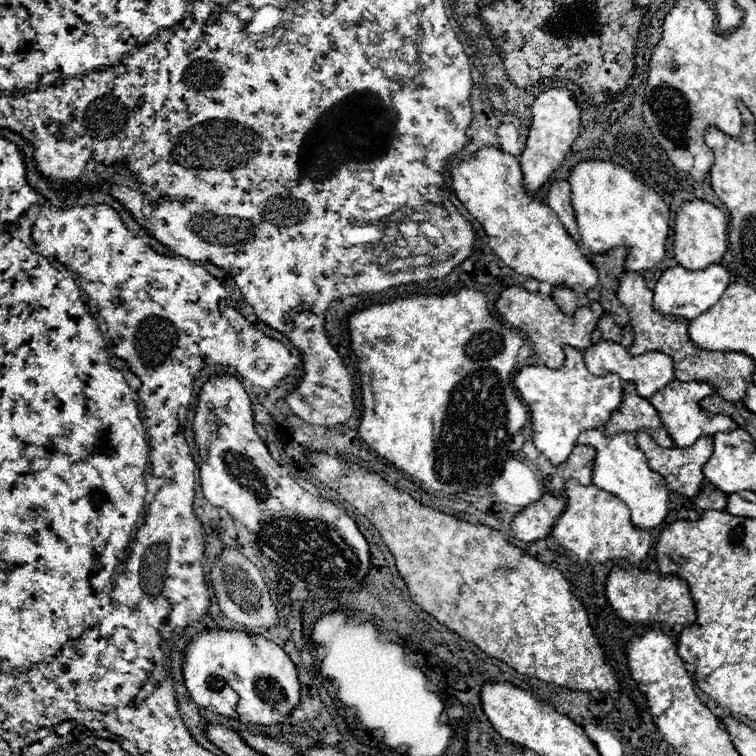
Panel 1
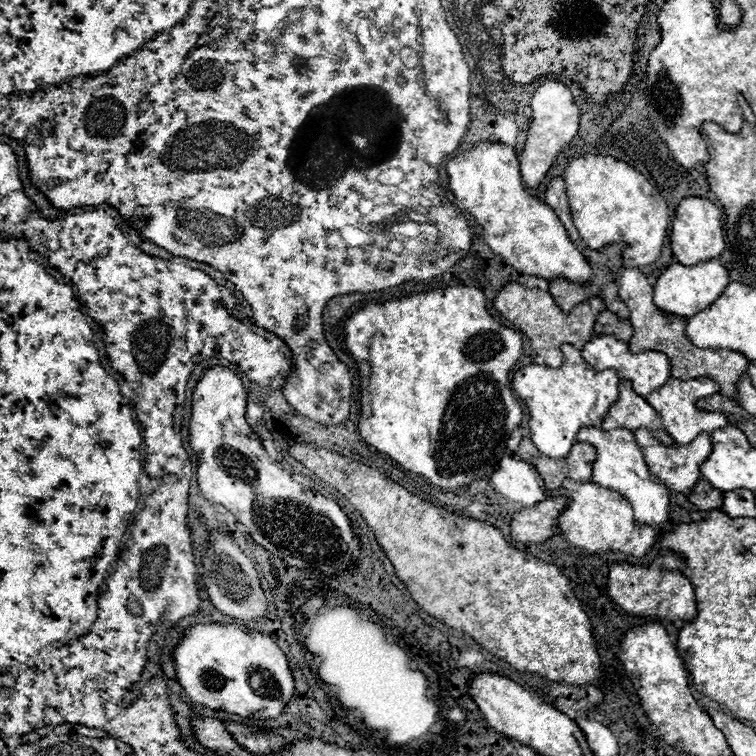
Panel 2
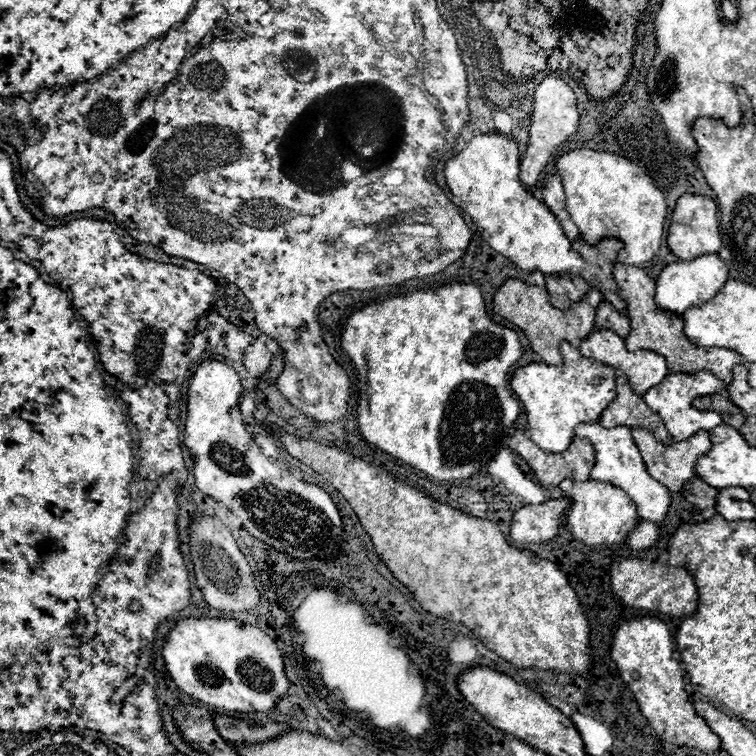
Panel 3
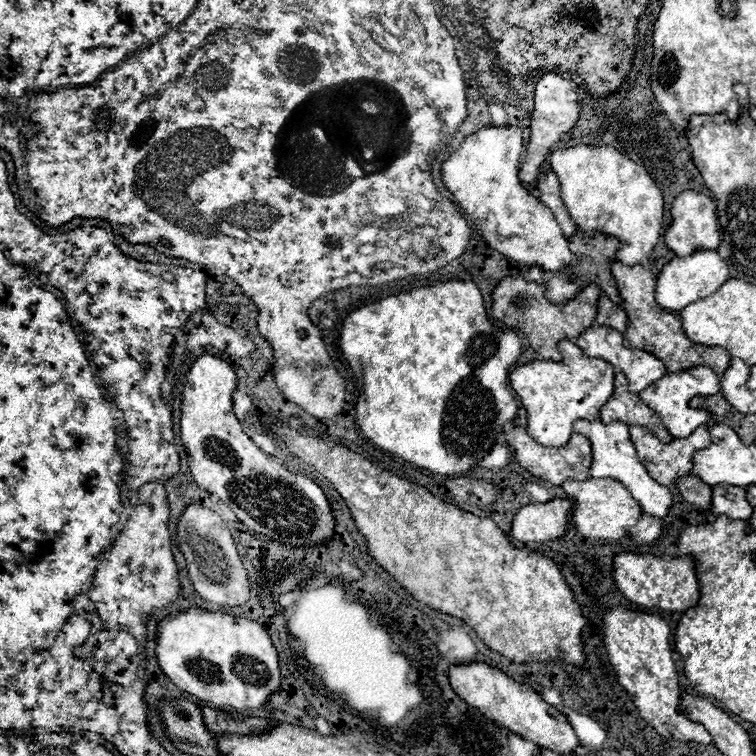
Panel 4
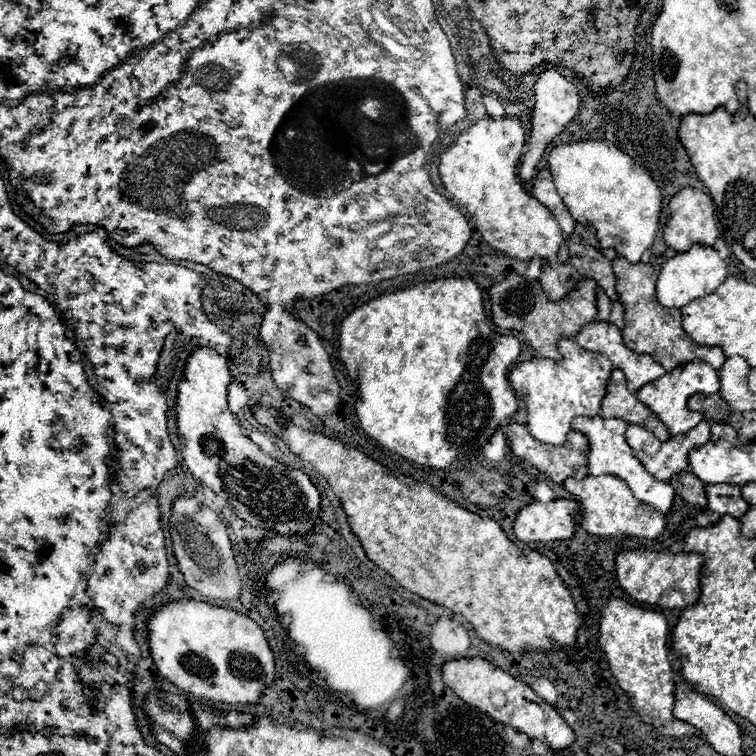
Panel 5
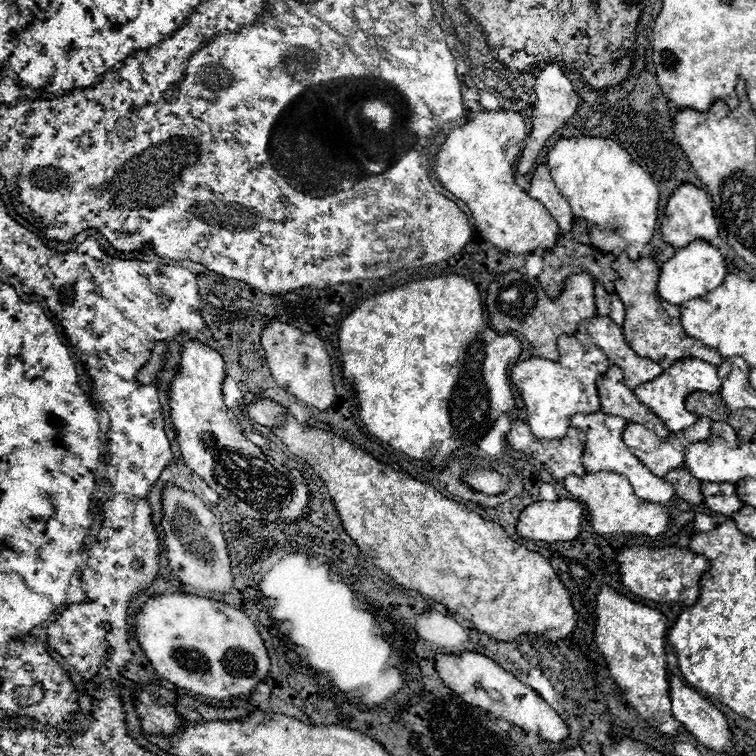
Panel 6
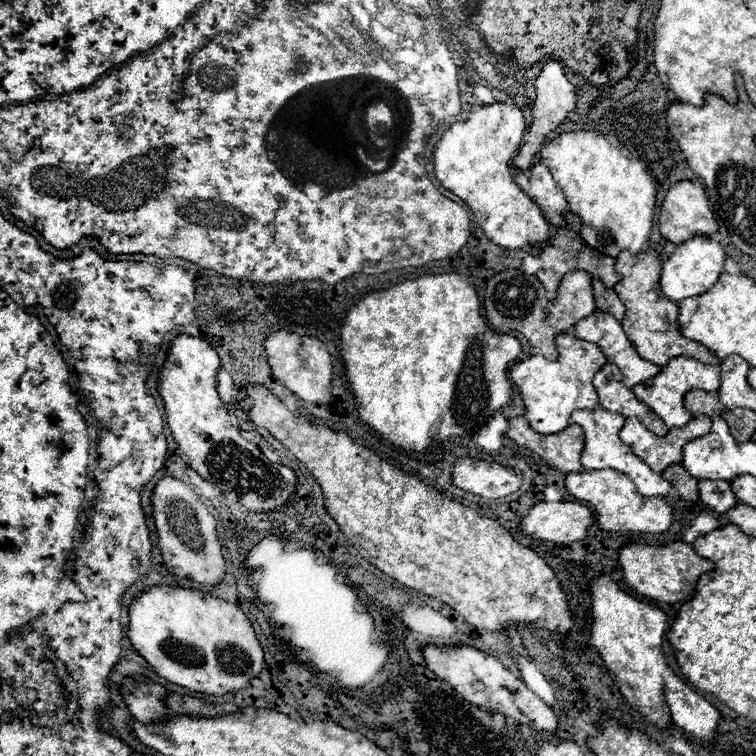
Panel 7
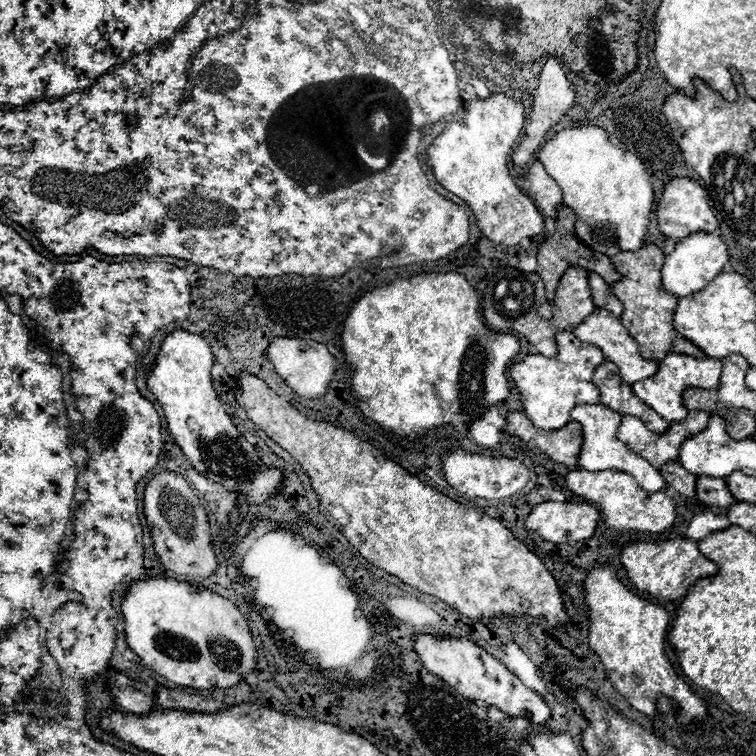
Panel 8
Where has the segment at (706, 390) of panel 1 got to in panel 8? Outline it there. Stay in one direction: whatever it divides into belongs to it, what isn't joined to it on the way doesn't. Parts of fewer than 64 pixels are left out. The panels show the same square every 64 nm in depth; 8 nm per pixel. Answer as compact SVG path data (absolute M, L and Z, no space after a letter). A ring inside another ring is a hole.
M668 352L668 356L664 358L664 362L658 364L656 376L650 376L648 380L640 380L640 382L632 384L632 390L658 416L662 416L664 420L668 420L668 424L670 422L680 422L688 414L688 410L682 408L682 392L686 388L690 388L690 386L704 388L704 390L716 388L720 384L720 372L722 372L722 360L720 358L706 356L702 360L696 360L694 356L680 356L680 354Z

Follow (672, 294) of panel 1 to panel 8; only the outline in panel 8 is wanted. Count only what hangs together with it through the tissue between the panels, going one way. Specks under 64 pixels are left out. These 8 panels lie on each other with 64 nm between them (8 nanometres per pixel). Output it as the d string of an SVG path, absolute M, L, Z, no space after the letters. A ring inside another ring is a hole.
M704 230L694 232L684 240L676 242L676 250L666 256L666 264L662 268L662 286L676 298L700 292L722 272L722 266L726 262L728 262L728 246L720 236Z

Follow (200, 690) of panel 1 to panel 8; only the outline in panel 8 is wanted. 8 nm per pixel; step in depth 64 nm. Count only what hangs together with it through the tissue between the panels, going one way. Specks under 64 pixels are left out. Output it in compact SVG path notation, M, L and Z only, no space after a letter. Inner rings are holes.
M160 576L136 580L126 588L122 616L126 644L132 648L132 652L140 656L148 668L152 668L156 674L164 676L174 684L192 686L198 690L212 690L216 686L230 688L238 684L242 676L246 672L252 672L256 666L256 648L246 618L228 598L204 588L202 584L188 584Z

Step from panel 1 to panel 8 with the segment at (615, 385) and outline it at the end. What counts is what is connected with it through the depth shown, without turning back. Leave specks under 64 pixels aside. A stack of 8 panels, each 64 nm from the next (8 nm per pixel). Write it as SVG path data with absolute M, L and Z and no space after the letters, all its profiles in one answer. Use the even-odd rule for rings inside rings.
M558 330L556 332L558 356L546 358L542 354L528 354L522 362L510 366L508 374L516 384L520 398L524 402L524 412L532 420L536 428L558 430L570 422L570 410L580 404L598 404L600 392L592 382L594 370L602 364L604 356L600 348L592 348L592 344L580 344L572 332Z

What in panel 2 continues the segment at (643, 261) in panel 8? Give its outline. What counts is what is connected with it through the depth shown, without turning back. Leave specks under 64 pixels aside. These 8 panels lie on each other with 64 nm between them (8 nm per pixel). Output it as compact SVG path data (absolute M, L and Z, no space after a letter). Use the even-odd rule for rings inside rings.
M620 268L616 272L616 284L618 284L618 296L626 302L630 310L630 324L634 328L634 334L628 342L630 352L644 352L644 350L656 350L664 352L670 358L670 374L680 380L692 380L698 376L708 376L720 384L720 394L734 398L736 396L736 384L742 372L748 368L748 360L732 350L710 350L710 348L698 348L694 346L684 330L686 330L686 318L682 316L672 316L652 304L652 294L654 286L646 280L644 272L638 268Z

